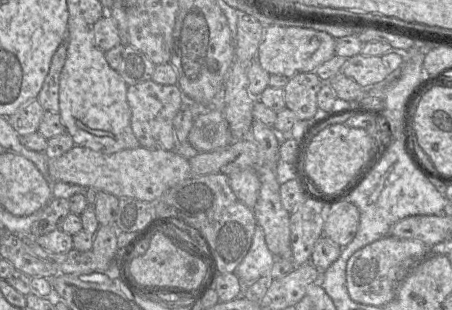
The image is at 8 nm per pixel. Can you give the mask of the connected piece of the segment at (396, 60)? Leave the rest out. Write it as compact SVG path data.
M390 51L376 56L359 53L347 58L341 68L341 74L353 79L361 87L371 87L402 66L404 59L401 52L407 51Z

